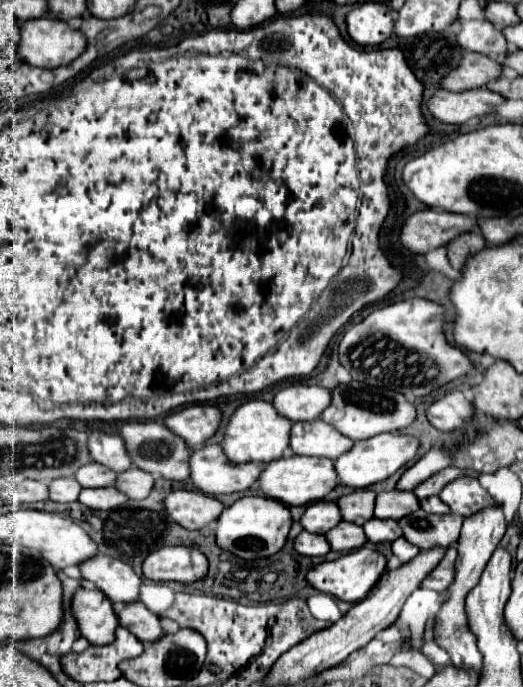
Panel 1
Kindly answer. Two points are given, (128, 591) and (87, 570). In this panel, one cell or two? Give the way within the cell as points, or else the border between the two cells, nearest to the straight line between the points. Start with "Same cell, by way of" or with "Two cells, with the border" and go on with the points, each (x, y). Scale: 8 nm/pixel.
Same cell, by way of (112, 580)

